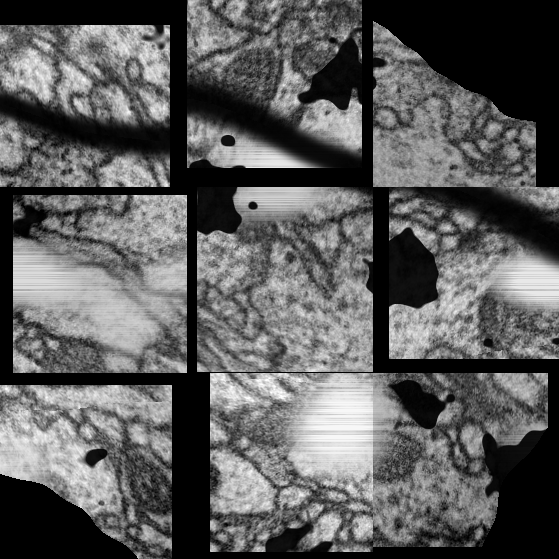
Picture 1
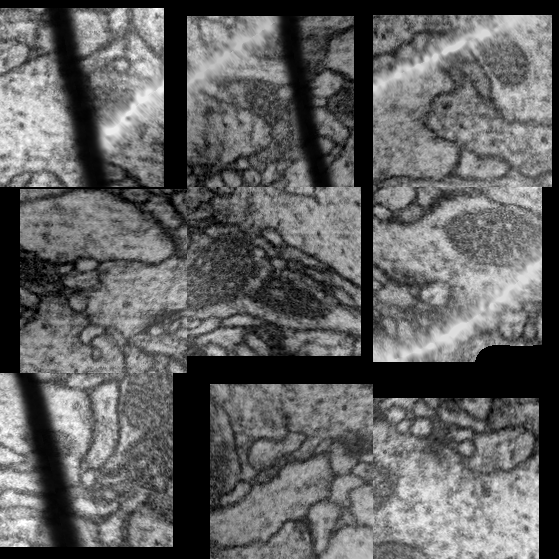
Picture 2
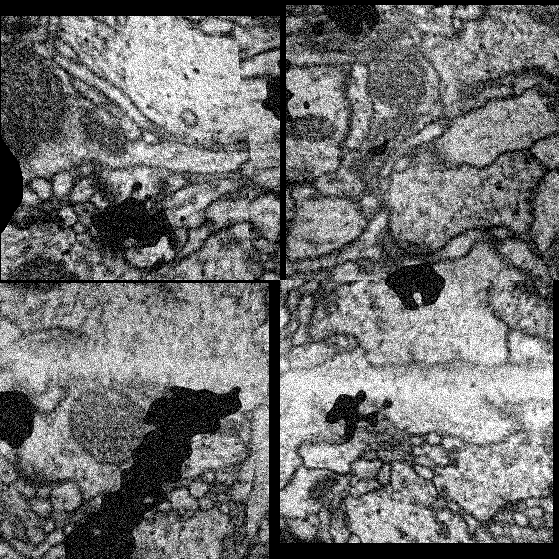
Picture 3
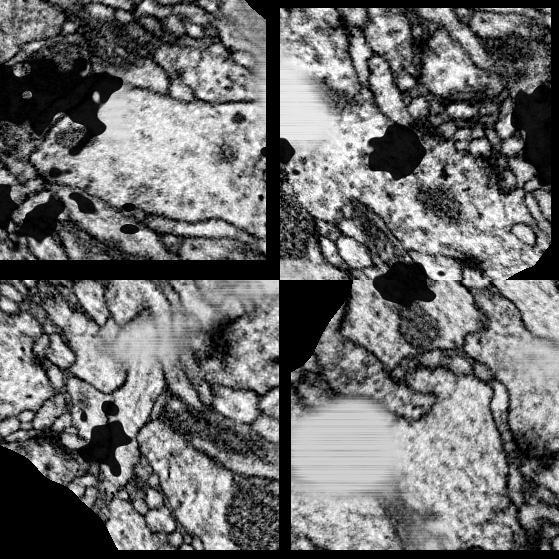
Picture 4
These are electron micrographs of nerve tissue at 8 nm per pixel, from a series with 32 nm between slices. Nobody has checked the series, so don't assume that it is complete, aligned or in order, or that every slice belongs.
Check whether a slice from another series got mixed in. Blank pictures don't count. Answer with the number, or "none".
none

